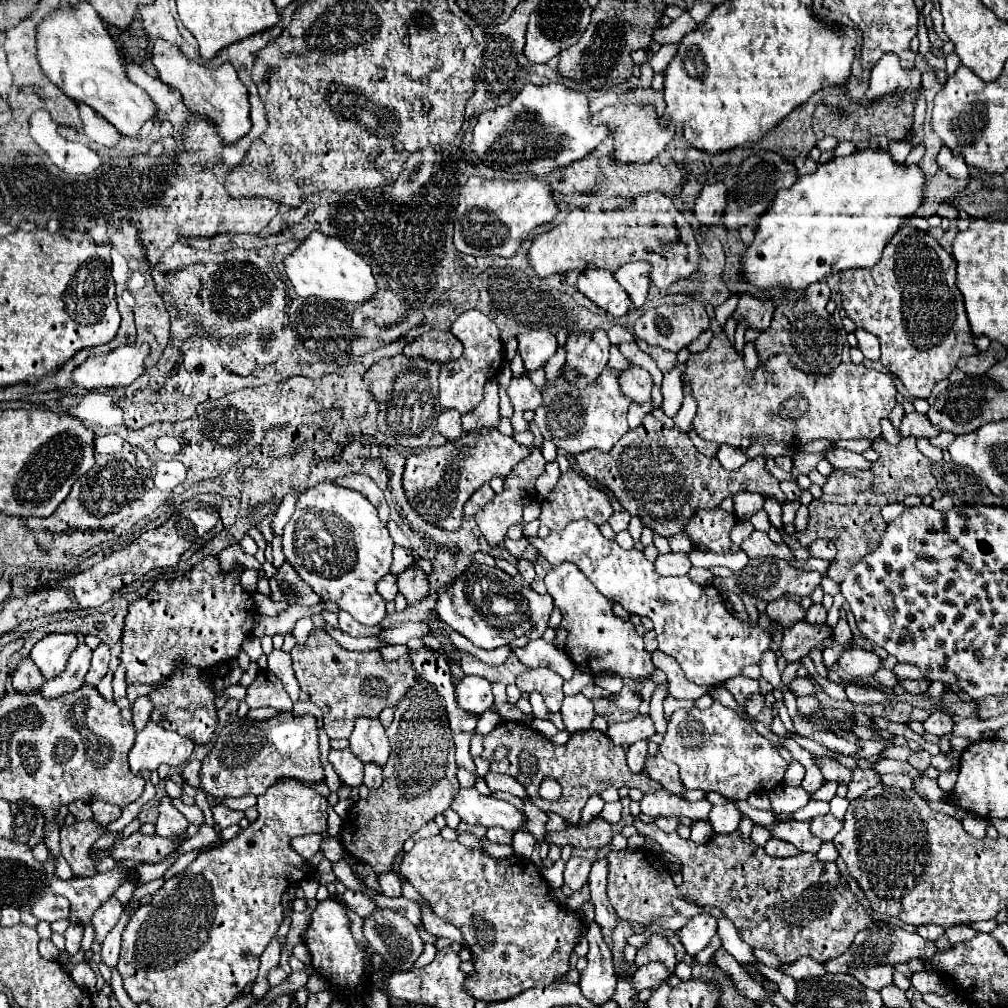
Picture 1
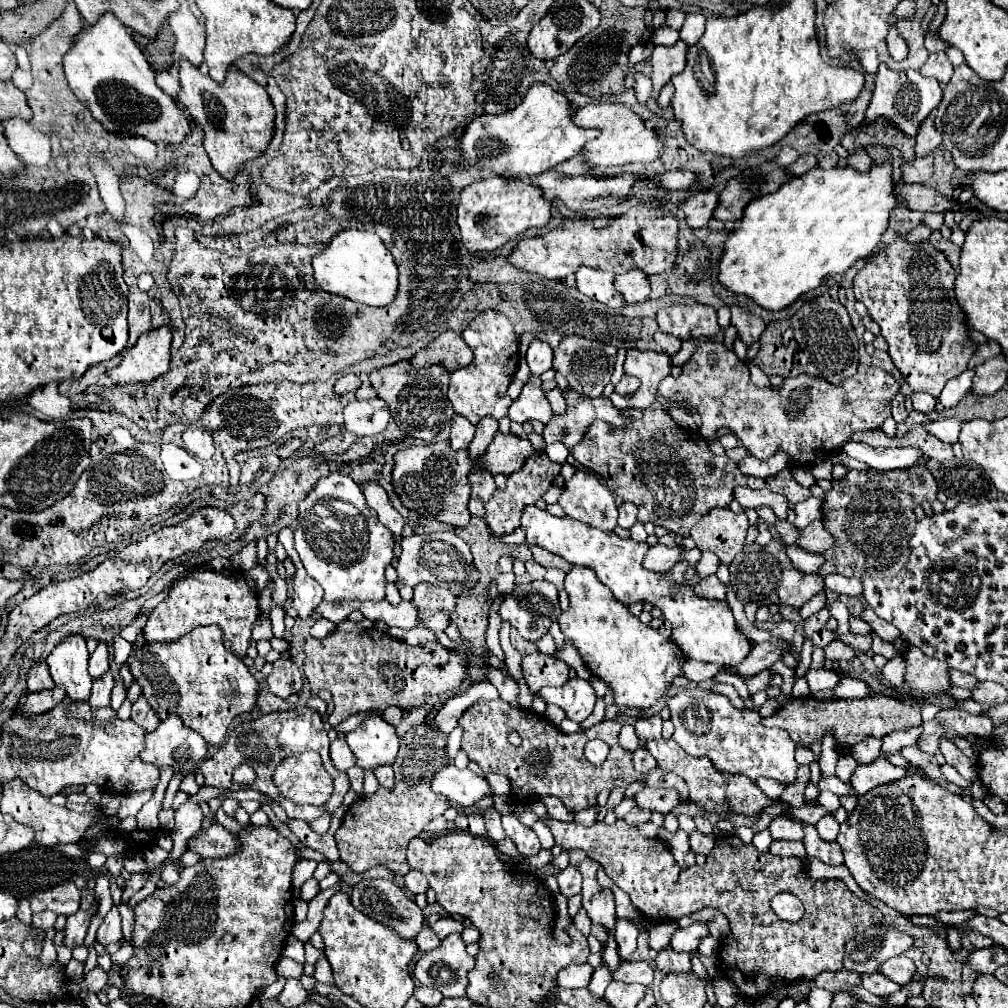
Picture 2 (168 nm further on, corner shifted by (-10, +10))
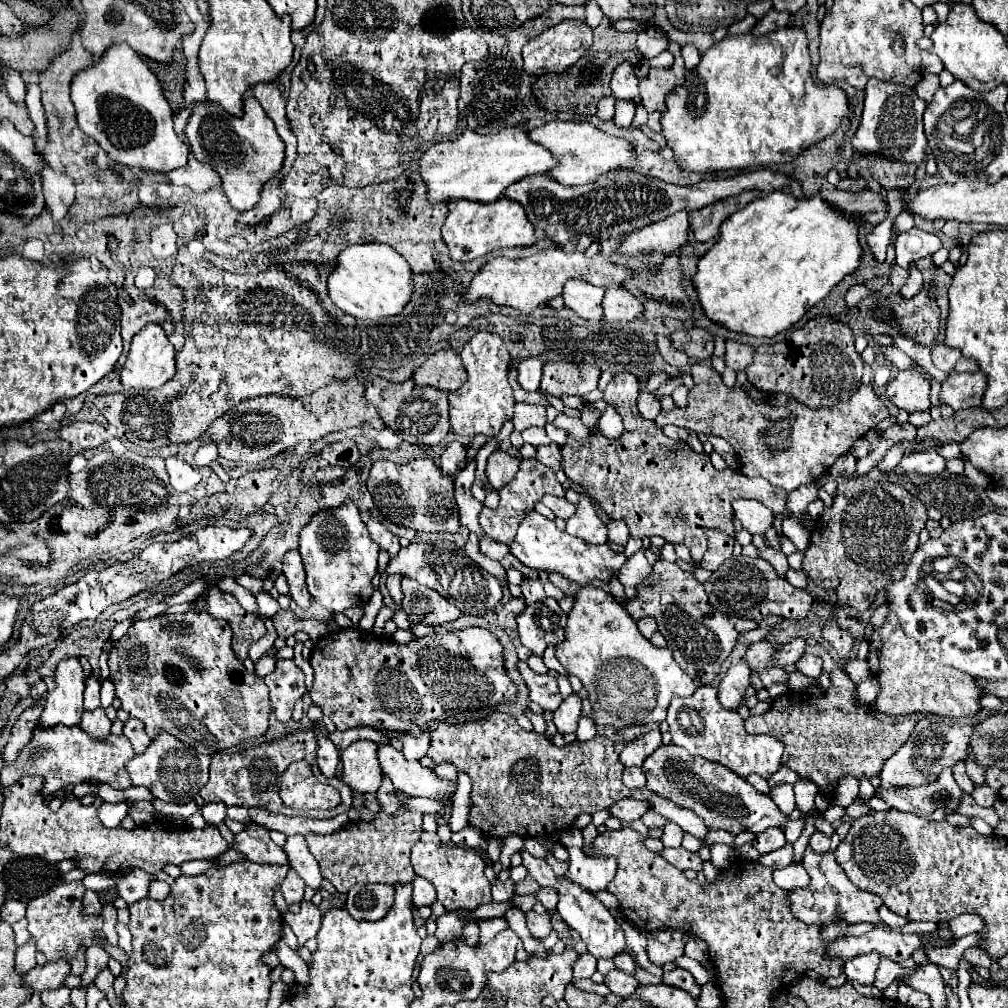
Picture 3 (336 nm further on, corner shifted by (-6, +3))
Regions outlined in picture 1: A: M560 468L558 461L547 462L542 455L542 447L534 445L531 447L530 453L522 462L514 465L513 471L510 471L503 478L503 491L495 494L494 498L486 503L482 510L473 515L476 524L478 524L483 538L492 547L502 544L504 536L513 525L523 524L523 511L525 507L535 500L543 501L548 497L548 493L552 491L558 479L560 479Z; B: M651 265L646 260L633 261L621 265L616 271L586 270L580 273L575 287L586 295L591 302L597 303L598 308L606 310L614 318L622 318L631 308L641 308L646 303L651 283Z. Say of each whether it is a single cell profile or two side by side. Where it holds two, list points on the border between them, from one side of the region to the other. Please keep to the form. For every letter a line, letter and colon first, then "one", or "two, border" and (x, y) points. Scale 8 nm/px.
A: two, border (547, 462), (533, 484), (537, 498)
B: two, border (613, 271), (615, 280), (629, 296), (632, 306)

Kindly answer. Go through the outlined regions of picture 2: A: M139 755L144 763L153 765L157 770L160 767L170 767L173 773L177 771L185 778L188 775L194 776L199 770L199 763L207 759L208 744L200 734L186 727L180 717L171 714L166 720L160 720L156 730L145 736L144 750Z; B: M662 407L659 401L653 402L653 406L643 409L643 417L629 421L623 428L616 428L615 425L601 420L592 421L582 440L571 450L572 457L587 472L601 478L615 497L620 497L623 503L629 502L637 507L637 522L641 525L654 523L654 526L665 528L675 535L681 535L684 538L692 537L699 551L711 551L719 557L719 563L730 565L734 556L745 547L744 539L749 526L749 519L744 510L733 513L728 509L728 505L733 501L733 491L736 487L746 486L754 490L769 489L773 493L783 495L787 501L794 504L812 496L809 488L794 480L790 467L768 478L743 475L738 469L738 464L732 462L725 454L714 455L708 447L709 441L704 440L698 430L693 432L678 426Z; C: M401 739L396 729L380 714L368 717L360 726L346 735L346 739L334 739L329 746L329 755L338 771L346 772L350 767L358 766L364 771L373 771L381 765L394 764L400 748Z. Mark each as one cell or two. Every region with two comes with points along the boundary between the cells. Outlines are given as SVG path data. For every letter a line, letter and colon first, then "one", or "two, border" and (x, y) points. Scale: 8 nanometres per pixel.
A: one
B: two, border (727, 508), (711, 508), (691, 528), (689, 536)
C: two, border (345, 739), (353, 754), (356, 765)

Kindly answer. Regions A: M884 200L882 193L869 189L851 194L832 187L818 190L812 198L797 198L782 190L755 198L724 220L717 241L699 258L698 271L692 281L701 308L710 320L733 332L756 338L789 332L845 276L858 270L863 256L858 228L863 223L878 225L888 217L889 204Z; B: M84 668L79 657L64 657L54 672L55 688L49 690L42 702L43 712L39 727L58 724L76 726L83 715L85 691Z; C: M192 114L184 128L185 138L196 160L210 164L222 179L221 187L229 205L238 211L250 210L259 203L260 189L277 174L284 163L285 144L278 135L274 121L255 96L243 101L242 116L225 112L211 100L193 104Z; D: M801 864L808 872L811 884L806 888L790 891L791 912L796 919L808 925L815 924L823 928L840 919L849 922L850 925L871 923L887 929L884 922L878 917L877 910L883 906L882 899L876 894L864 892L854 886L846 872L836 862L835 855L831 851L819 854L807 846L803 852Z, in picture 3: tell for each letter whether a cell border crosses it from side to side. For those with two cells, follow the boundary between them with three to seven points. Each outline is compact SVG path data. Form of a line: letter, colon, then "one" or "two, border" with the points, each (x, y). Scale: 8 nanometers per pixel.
A: two, border (818, 191), (821, 196), (835, 207), (839, 207), (847, 213), (858, 214), (863, 222)
B: one
C: one
D: one

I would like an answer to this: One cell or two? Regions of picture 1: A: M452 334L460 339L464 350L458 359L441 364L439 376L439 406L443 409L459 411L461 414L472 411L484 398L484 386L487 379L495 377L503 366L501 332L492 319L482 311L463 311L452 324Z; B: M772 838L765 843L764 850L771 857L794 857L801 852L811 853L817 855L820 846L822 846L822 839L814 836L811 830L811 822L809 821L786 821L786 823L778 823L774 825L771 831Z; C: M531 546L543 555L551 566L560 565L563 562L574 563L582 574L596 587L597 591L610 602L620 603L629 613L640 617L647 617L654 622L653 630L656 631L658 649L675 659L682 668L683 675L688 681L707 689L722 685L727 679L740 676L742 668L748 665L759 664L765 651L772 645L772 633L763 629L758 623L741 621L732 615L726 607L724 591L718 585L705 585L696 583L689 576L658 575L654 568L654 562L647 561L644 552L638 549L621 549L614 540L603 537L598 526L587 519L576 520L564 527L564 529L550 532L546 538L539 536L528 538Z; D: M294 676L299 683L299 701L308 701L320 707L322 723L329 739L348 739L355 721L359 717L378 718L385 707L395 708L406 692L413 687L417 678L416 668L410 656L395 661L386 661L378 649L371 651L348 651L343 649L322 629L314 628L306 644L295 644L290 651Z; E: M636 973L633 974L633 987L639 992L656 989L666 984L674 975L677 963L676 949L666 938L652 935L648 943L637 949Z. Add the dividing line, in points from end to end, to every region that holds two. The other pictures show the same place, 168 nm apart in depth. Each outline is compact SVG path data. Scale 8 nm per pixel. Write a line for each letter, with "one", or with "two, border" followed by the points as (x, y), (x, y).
A: one
B: two, border (772, 837), (791, 842), (800, 852)
C: one
D: one
E: two, border (638, 967), (652, 961), (658, 961), (672, 972)

